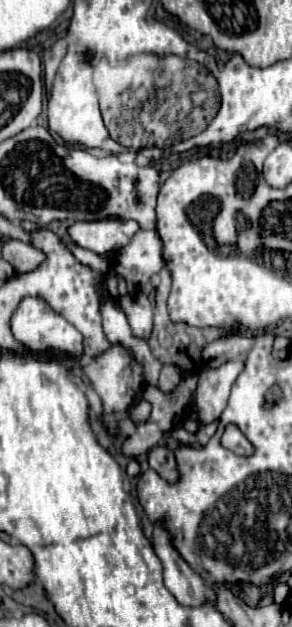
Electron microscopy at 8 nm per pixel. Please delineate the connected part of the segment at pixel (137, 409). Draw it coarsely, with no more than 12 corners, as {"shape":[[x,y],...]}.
{"shape":[[135,402],[129,408],[129,418],[135,424],[149,420],[151,404]]}

